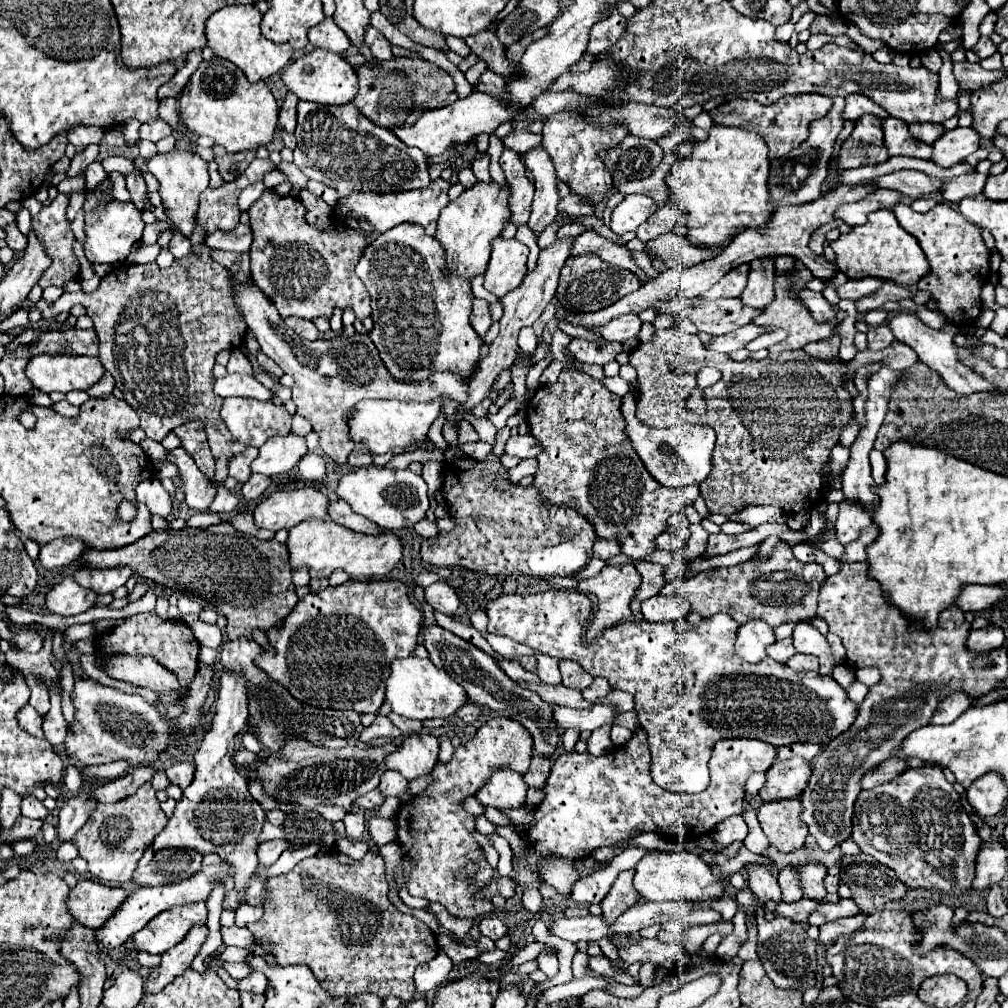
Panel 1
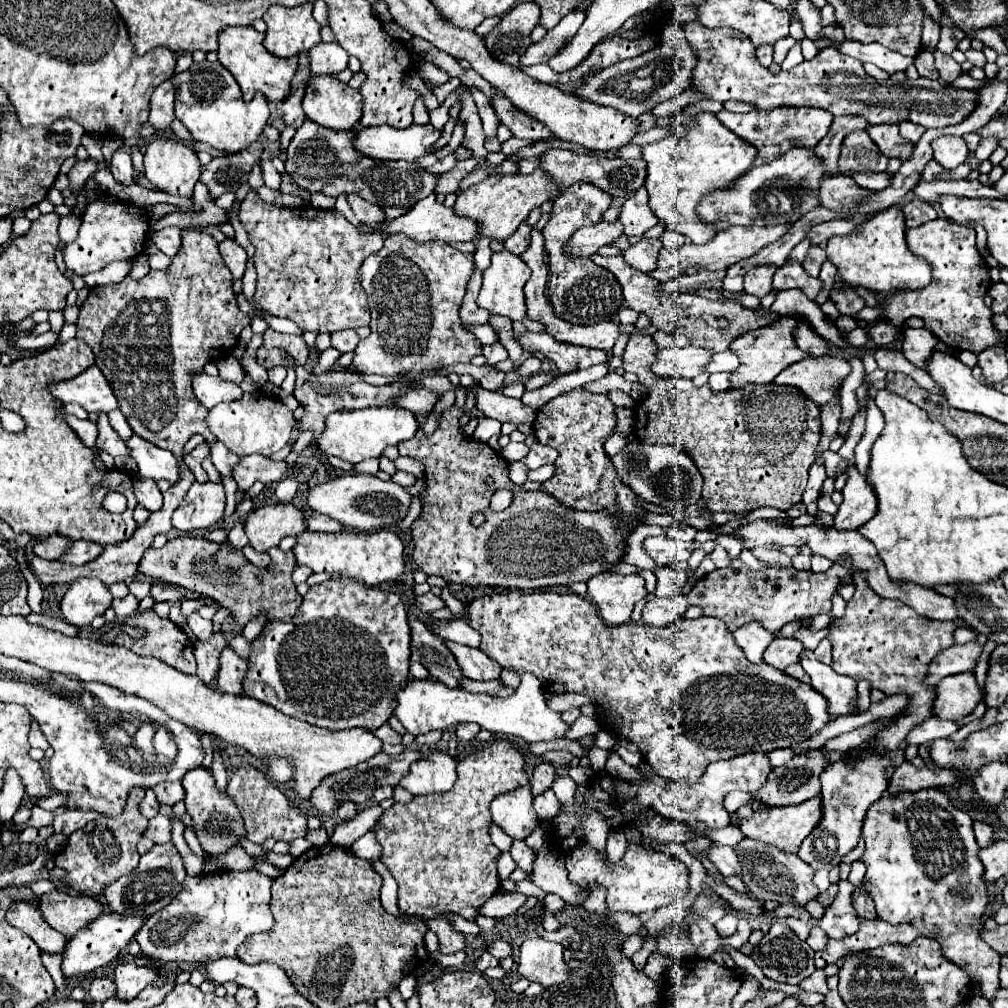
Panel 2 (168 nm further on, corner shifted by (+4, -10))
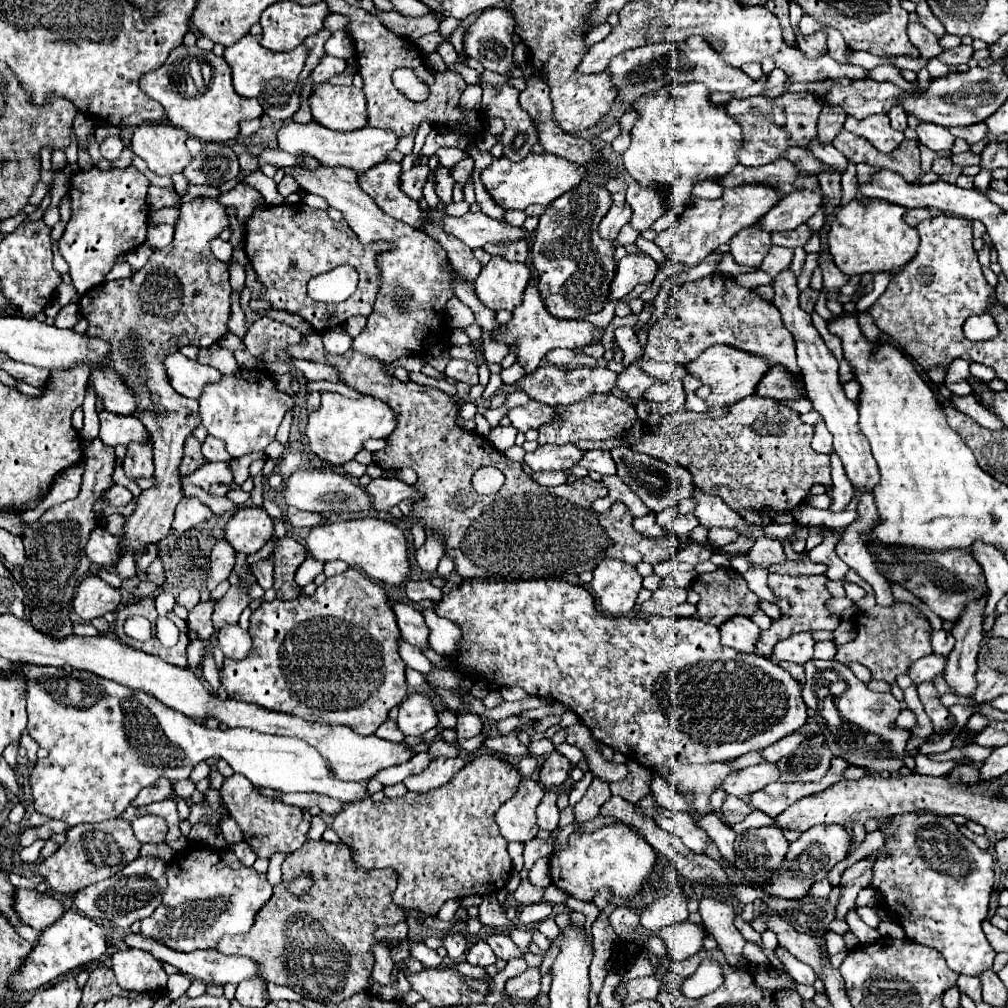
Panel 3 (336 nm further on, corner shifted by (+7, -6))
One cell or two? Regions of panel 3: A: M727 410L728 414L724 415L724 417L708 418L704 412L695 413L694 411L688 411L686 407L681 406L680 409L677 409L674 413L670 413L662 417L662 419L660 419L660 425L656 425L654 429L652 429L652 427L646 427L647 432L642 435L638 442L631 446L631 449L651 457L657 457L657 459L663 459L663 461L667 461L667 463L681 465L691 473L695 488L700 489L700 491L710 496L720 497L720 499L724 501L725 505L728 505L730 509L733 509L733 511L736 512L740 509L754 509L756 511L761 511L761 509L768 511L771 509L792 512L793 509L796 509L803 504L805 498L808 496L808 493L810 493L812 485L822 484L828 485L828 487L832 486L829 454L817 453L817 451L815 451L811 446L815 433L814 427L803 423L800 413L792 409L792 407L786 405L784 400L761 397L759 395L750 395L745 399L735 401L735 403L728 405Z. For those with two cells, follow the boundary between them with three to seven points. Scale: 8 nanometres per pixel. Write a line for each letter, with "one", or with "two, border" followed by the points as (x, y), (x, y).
A: one

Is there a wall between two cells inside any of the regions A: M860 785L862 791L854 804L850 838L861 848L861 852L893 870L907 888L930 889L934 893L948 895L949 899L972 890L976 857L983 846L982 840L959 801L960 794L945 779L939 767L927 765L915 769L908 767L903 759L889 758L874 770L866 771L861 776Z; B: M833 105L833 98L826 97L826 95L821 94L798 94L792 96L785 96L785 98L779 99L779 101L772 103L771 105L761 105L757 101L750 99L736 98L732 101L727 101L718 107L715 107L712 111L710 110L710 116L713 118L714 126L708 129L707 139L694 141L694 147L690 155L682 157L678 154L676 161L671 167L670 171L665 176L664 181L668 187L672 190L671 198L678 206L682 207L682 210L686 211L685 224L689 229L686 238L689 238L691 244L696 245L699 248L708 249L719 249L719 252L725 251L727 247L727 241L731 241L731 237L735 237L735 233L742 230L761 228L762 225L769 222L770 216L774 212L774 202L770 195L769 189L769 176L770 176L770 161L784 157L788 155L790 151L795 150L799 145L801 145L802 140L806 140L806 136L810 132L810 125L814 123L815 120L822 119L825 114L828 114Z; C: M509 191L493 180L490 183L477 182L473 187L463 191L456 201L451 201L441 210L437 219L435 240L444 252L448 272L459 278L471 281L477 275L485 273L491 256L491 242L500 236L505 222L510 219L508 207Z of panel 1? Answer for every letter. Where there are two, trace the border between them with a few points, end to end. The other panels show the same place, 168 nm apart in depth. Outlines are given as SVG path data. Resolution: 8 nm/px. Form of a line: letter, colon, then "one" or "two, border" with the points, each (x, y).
A: two, border (908, 767), (889, 780), (862, 790)
B: two, border (714, 124), (719, 123), (755, 132), (765, 143), (767, 156), (770, 160)
C: one

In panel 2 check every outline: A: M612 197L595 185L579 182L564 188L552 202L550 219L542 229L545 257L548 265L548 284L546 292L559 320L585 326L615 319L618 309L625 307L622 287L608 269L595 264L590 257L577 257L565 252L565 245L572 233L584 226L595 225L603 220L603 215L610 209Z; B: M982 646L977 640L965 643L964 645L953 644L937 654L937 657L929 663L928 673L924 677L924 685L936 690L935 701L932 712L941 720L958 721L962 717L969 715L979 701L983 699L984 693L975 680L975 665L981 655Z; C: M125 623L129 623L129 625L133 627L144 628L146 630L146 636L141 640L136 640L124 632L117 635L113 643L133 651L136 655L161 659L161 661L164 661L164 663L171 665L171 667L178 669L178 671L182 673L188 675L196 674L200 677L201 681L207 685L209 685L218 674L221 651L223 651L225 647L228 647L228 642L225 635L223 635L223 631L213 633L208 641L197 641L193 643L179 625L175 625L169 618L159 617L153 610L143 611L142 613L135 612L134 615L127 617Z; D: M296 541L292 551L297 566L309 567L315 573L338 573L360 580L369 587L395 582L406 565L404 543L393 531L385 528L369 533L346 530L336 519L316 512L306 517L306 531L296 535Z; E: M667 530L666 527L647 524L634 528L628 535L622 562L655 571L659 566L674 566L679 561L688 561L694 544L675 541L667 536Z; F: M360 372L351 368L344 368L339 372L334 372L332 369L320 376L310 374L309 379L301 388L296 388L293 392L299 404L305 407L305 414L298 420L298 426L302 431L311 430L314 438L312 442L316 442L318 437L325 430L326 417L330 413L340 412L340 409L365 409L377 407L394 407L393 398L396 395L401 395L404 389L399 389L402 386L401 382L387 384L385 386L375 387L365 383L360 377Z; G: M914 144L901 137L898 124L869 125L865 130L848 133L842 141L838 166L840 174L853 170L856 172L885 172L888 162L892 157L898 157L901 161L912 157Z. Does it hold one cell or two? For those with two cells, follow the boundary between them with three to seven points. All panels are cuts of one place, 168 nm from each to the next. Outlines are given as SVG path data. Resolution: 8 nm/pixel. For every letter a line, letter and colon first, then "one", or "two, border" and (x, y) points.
A: one
B: two, border (972, 671), (968, 670), (949, 674), (935, 688)
C: two, border (194, 643), (193, 656), (196, 673)
D: two, border (344, 529), (336, 532), (306, 530)
E: two, border (666, 534), (649, 535), (642, 541), (642, 548), (660, 565)
F: one
G: two, border (865, 130), (874, 144), (889, 158)

